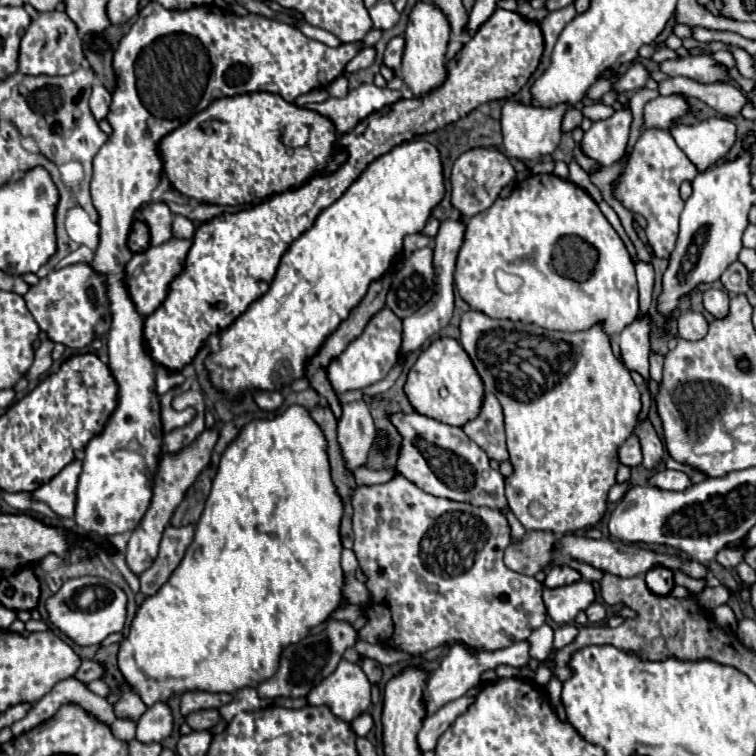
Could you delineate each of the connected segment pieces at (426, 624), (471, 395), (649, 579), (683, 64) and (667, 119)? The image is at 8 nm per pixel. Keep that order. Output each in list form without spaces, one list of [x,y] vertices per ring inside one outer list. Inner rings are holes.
[[[396,474],[390,482],[386,484],[376,484],[376,486],[356,486],[354,494],[352,494],[352,508],[354,508],[354,516],[352,516],[352,530],[354,530],[354,554],[360,562],[362,572],[366,574],[366,588],[370,592],[372,604],[366,610],[366,624],[358,630],[358,638],[370,644],[386,644],[394,650],[404,650],[404,652],[426,652],[432,650],[448,640],[462,640],[466,644],[470,644],[476,650],[482,652],[494,652],[494,650],[502,650],[508,648],[514,642],[526,640],[530,636],[532,630],[536,630],[538,626],[544,624],[546,620],[546,610],[544,610],[544,602],[540,598],[540,590],[542,584],[538,580],[534,580],[532,576],[524,576],[524,574],[516,574],[512,570],[508,570],[502,562],[504,550],[510,544],[510,526],[504,518],[504,514],[500,514],[498,510],[488,510],[488,508],[478,508],[478,506],[470,506],[466,502],[452,502],[446,498],[436,498],[426,494],[424,490],[420,490],[418,486],[414,486],[410,480],[406,480],[404,476]]]
[[[438,338],[418,356],[416,364],[412,366],[406,382],[406,394],[416,412],[450,426],[464,426],[468,420],[480,414],[484,384],[460,342],[454,338]],[[442,388],[448,390],[446,398],[440,396]]]
[[[654,566],[646,572],[646,584],[654,594],[668,596],[668,590],[672,590],[674,586],[674,574],[666,566]]]
[[[686,56],[680,60],[666,60],[660,66],[662,72],[666,72],[668,76],[686,76],[700,84],[712,84],[730,78],[728,70],[724,66],[718,66],[718,62],[708,56]]]
[[[658,96],[644,106],[644,128],[664,128],[668,130],[682,114],[686,114],[688,104],[682,96]]]

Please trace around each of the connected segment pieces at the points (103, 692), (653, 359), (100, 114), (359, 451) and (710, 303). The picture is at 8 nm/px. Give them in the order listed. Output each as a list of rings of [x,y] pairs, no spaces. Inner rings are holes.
[[[103,680],[92,681],[86,684],[86,687],[97,696],[100,696],[101,698],[106,698],[106,700],[107,697],[111,694],[111,688]]]
[[[657,353],[651,354],[649,358],[650,363],[650,378],[656,381],[658,384],[662,380],[662,372],[663,372],[663,364],[664,364],[664,356],[661,356]]]
[[[98,84],[98,86],[92,88],[90,110],[92,110],[92,114],[94,114],[94,118],[96,118],[98,122],[106,118],[108,110],[110,110],[110,102],[112,102],[112,96],[110,96],[110,92],[108,92],[102,84]]]
[[[360,400],[342,406],[342,416],[338,420],[338,446],[348,472],[366,466],[374,434],[376,428],[366,402]]]
[[[722,290],[704,292],[704,308],[714,318],[720,318],[720,314],[728,314],[728,294]]]

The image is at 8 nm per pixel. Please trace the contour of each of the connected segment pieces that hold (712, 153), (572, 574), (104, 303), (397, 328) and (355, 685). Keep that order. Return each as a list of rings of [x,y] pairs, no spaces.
[[[720,116],[706,118],[698,124],[676,122],[670,128],[670,134],[698,172],[706,172],[734,146],[736,124],[730,118]]]
[[[556,566],[556,568],[552,568],[552,570],[548,572],[548,576],[546,576],[546,580],[544,580],[544,586],[548,586],[548,588],[558,588],[558,586],[574,584],[574,582],[578,582],[578,580],[582,580],[582,576],[580,576],[580,572],[576,572],[574,568],[570,568],[570,566]]]
[[[74,264],[62,270],[52,270],[38,286],[32,286],[24,296],[28,310],[54,342],[72,350],[88,346],[94,338],[108,332],[108,296],[104,276],[96,274],[88,264]]]
[[[388,308],[380,310],[380,314],[376,314],[376,318],[372,318],[372,322],[368,322],[362,336],[356,338],[354,342],[350,342],[346,346],[346,350],[328,364],[326,376],[328,376],[334,392],[342,394],[348,390],[366,388],[366,386],[382,380],[398,360],[400,338],[402,338],[402,320],[396,318],[396,314],[392,314],[392,310],[388,310]]]
[[[342,660],[306,700],[310,706],[328,706],[334,716],[350,722],[370,708],[370,682],[358,664]]]

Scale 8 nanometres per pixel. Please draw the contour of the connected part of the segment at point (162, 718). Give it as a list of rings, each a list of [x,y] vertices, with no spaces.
[[[158,702],[156,706],[148,708],[136,722],[136,740],[144,744],[160,742],[170,732],[172,732],[172,712],[164,702]]]

